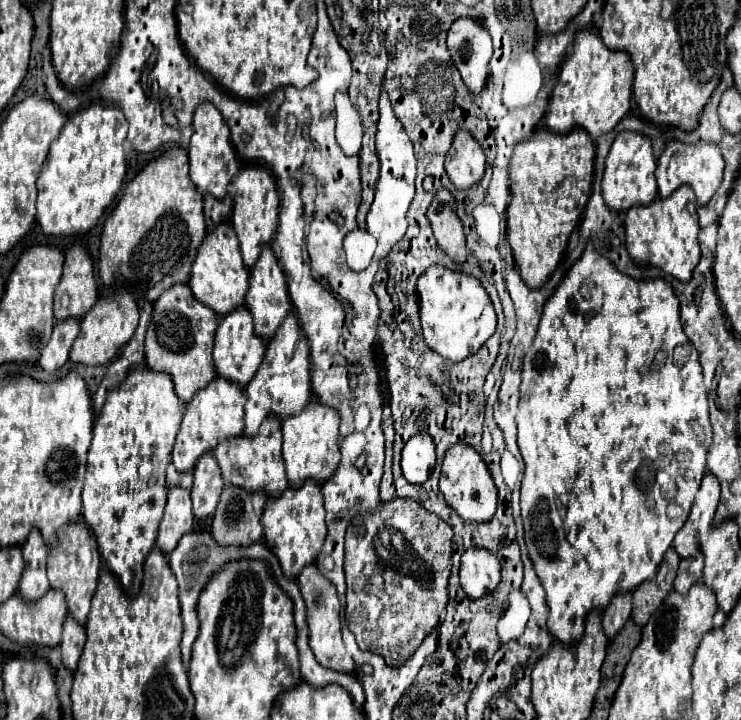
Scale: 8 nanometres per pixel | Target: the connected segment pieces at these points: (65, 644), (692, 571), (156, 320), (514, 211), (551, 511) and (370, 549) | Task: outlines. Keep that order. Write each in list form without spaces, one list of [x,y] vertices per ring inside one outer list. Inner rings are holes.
[[[66,616],[60,648],[62,648],[62,662],[68,670],[76,670],[76,664],[78,664],[78,658],[82,654],[84,642],[86,642],[84,626],[76,624],[76,620],[72,616]]]
[[[696,552],[696,556],[682,560],[682,564],[678,568],[678,576],[674,580],[674,588],[684,594],[690,584],[700,580],[700,576],[702,576],[702,554]]]
[[[176,284],[162,292],[154,302],[152,320],[146,332],[146,366],[150,370],[160,370],[172,374],[176,394],[180,400],[190,402],[196,390],[204,388],[214,376],[214,332],[218,326],[218,314],[198,302],[188,284]]]
[[[572,128],[566,134],[534,130],[532,136],[514,146],[508,164],[512,200],[506,208],[506,234],[520,276],[532,288],[550,278],[566,252],[568,238],[590,198],[594,154],[594,140],[582,128]]]
[[[588,242],[582,258],[568,270],[562,278],[556,292],[544,304],[538,332],[532,342],[532,350],[524,356],[522,364],[522,384],[520,384],[520,404],[516,414],[518,426],[518,448],[524,458],[524,476],[522,476],[522,520],[524,520],[524,540],[538,574],[538,580],[546,592],[546,604],[550,608],[548,628],[550,634],[560,642],[574,642],[584,632],[584,618],[590,610],[608,606],[610,598],[616,592],[632,592],[632,588],[640,586],[644,580],[654,578],[668,546],[674,540],[674,534],[684,526],[690,506],[694,502],[694,492],[700,486],[700,480],[706,470],[706,450],[712,440],[710,420],[708,420],[708,396],[704,388],[704,374],[698,360],[692,360],[692,354],[686,358],[676,358],[676,348],[690,346],[690,340],[684,332],[684,322],[680,318],[680,304],[670,286],[670,282],[662,278],[650,280],[634,280],[628,274],[616,270],[616,266],[594,250],[594,244]],[[656,358],[664,358],[658,362],[656,370],[652,364]]]
[[[394,498],[392,502],[384,502],[380,504],[372,514],[358,514],[348,530],[346,530],[346,624],[350,628],[350,632],[356,636],[356,642],[362,650],[380,654],[388,666],[398,666],[400,662],[404,662],[406,658],[410,658],[410,654],[416,650],[416,646],[420,646],[420,642],[428,636],[428,632],[438,624],[438,616],[446,606],[448,600],[448,576],[450,576],[450,556],[452,556],[452,528],[448,526],[448,522],[436,518],[434,514],[428,514],[424,510],[424,506],[420,506],[420,502],[412,500],[412,498]]]

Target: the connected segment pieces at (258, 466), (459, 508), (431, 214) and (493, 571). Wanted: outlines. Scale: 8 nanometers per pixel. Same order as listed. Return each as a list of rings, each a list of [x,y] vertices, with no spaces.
[[[268,416],[258,434],[254,436],[230,436],[214,448],[214,456],[220,464],[222,476],[226,482],[246,488],[246,490],[266,490],[266,494],[276,494],[276,490],[284,490],[288,486],[286,472],[284,472],[284,458],[282,458],[282,438],[280,438],[280,418]]]
[[[456,444],[446,452],[446,458],[442,462],[442,476],[440,476],[440,492],[446,500],[446,504],[464,520],[470,524],[482,524],[490,522],[496,512],[498,492],[492,482],[492,476],[480,458],[476,450],[464,444]]]
[[[440,190],[440,194],[436,194],[436,198],[432,200],[432,208],[428,208],[428,220],[432,224],[438,248],[446,252],[458,268],[462,268],[468,258],[466,238],[462,222],[456,216],[454,198],[448,190]]]
[[[468,548],[462,554],[460,586],[470,600],[480,600],[500,584],[500,562],[484,548]]]

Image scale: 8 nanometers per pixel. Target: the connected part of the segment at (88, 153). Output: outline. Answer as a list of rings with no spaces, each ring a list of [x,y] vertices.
[[[90,104],[68,116],[60,136],[50,146],[38,178],[36,218],[44,234],[72,236],[88,232],[98,222],[116,198],[126,176],[126,156],[122,150],[126,130],[128,122],[116,104]]]

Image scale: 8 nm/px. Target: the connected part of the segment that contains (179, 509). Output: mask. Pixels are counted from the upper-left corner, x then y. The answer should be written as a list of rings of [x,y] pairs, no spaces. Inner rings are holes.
[[[170,486],[164,518],[158,528],[156,546],[160,546],[164,554],[170,554],[170,550],[176,548],[180,536],[192,528],[194,528],[194,514],[192,514],[190,490],[182,486]]]

